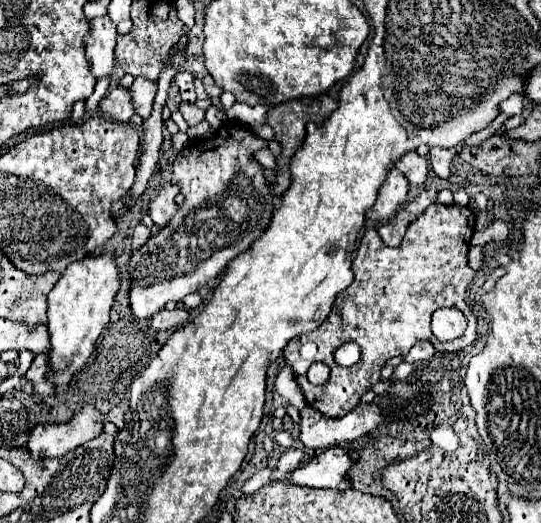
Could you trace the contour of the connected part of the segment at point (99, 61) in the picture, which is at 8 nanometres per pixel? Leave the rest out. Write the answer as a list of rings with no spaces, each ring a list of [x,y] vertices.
[[[109,17],[91,19],[91,35],[87,37],[85,53],[95,79],[113,77],[115,37],[117,37],[117,29]]]

